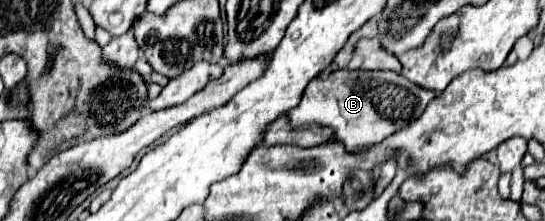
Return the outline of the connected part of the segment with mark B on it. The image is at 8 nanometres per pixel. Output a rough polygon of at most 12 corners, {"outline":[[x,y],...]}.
{"outline":[[392,71],[316,77],[288,113],[350,153],[382,143],[436,97]]}

